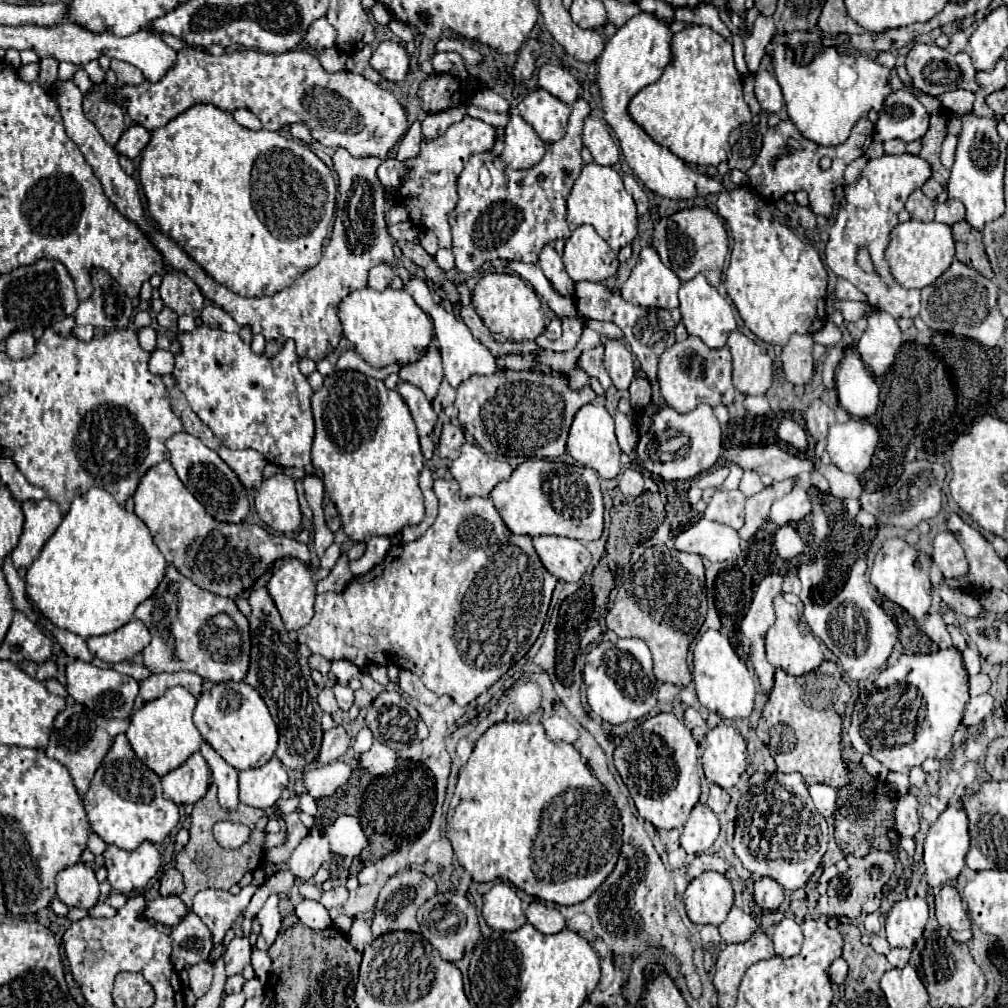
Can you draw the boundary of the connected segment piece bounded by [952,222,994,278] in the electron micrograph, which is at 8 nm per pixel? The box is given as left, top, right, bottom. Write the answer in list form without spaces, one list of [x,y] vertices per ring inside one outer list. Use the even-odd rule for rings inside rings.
[[[958,222],[952,226],[954,242],[956,242],[956,258],[966,266],[980,272],[984,278],[994,278],[988,256],[984,252],[982,234],[972,228],[968,222]]]

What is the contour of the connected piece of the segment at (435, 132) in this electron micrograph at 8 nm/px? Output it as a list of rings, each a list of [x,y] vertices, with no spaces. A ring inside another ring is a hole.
[[[440,114],[426,116],[422,122],[422,140],[434,140],[436,136],[440,136]]]

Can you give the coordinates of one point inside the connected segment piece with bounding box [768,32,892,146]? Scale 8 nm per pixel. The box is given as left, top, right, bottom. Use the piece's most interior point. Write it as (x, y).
(824, 99)

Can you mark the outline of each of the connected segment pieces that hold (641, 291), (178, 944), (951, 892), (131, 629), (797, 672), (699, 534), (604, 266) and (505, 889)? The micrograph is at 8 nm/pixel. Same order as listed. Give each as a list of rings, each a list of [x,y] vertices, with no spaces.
[[[648,246],[640,252],[638,264],[622,286],[620,296],[630,304],[672,310],[678,306],[680,284],[680,278],[664,266],[658,252]]]
[[[190,910],[188,916],[184,916],[184,920],[180,924],[176,924],[172,928],[172,964],[174,968],[180,972],[180,970],[186,970],[190,968],[192,964],[198,964],[200,960],[206,960],[210,950],[212,950],[212,936],[210,936],[210,930],[208,926]]]
[[[942,886],[940,894],[935,896],[935,916],[956,942],[966,942],[972,938],[968,914],[954,886]]]
[[[134,618],[122,628],[104,636],[92,636],[86,642],[96,658],[108,664],[116,664],[132,660],[136,654],[140,654],[150,644],[150,632],[144,622]]]
[[[780,594],[780,596],[774,598],[774,610],[776,610],[778,618],[776,618],[774,626],[766,634],[768,662],[772,666],[776,666],[776,668],[782,668],[790,676],[802,676],[802,674],[808,674],[808,672],[816,670],[824,662],[824,654],[822,654],[822,650],[818,646],[818,640],[812,636],[812,632],[802,626],[796,606],[788,604]]]
[[[700,518],[694,526],[678,534],[676,548],[700,554],[712,562],[728,562],[740,556],[740,538],[734,528]]]
[[[578,226],[564,246],[564,266],[574,282],[604,282],[618,270],[618,258],[592,226]]]
[[[506,882],[496,884],[490,892],[484,894],[482,916],[490,928],[504,932],[518,930],[526,922],[526,916],[520,908],[520,898]]]

